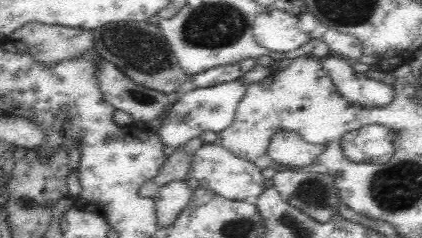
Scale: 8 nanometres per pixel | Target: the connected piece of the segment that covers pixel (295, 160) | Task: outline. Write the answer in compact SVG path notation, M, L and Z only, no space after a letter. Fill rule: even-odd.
M279 132L273 136L267 154L275 163L293 170L309 167L325 152L323 144L309 144L296 132Z

